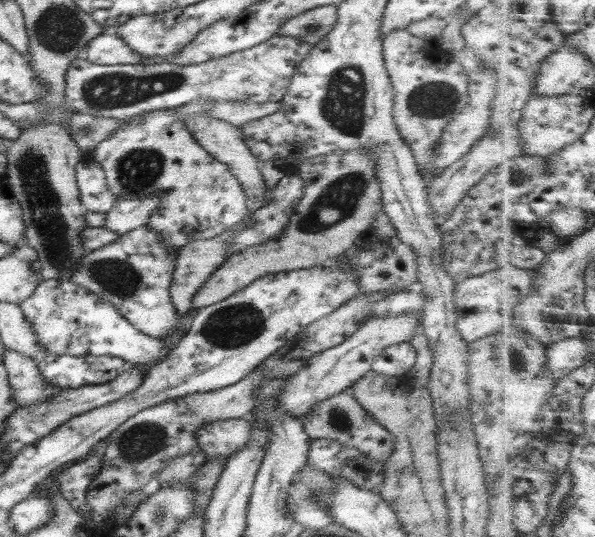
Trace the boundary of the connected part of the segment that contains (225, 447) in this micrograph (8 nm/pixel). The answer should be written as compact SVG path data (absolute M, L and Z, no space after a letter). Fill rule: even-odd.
M248 418L224 419L202 424L196 432L197 445L212 457L230 457L252 440Z

